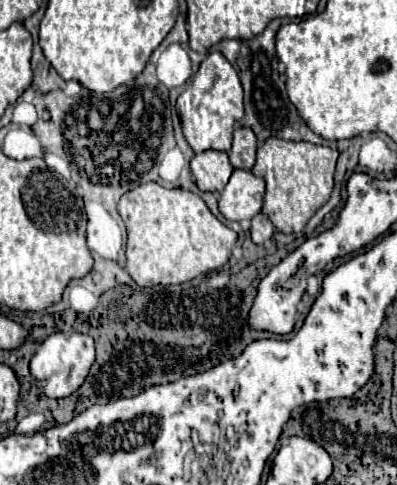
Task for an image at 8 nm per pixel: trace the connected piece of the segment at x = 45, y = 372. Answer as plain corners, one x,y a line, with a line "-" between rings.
54,333
38,347
36,355
30,361
30,371
32,377
36,379
36,385
44,391
46,397
62,399
72,395
84,383
92,363
94,363
92,337
82,333

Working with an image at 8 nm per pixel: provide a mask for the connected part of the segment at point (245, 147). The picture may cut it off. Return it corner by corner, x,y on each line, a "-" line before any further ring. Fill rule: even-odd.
236,127
228,157
234,169
252,169
256,161
256,135
252,133
252,129

